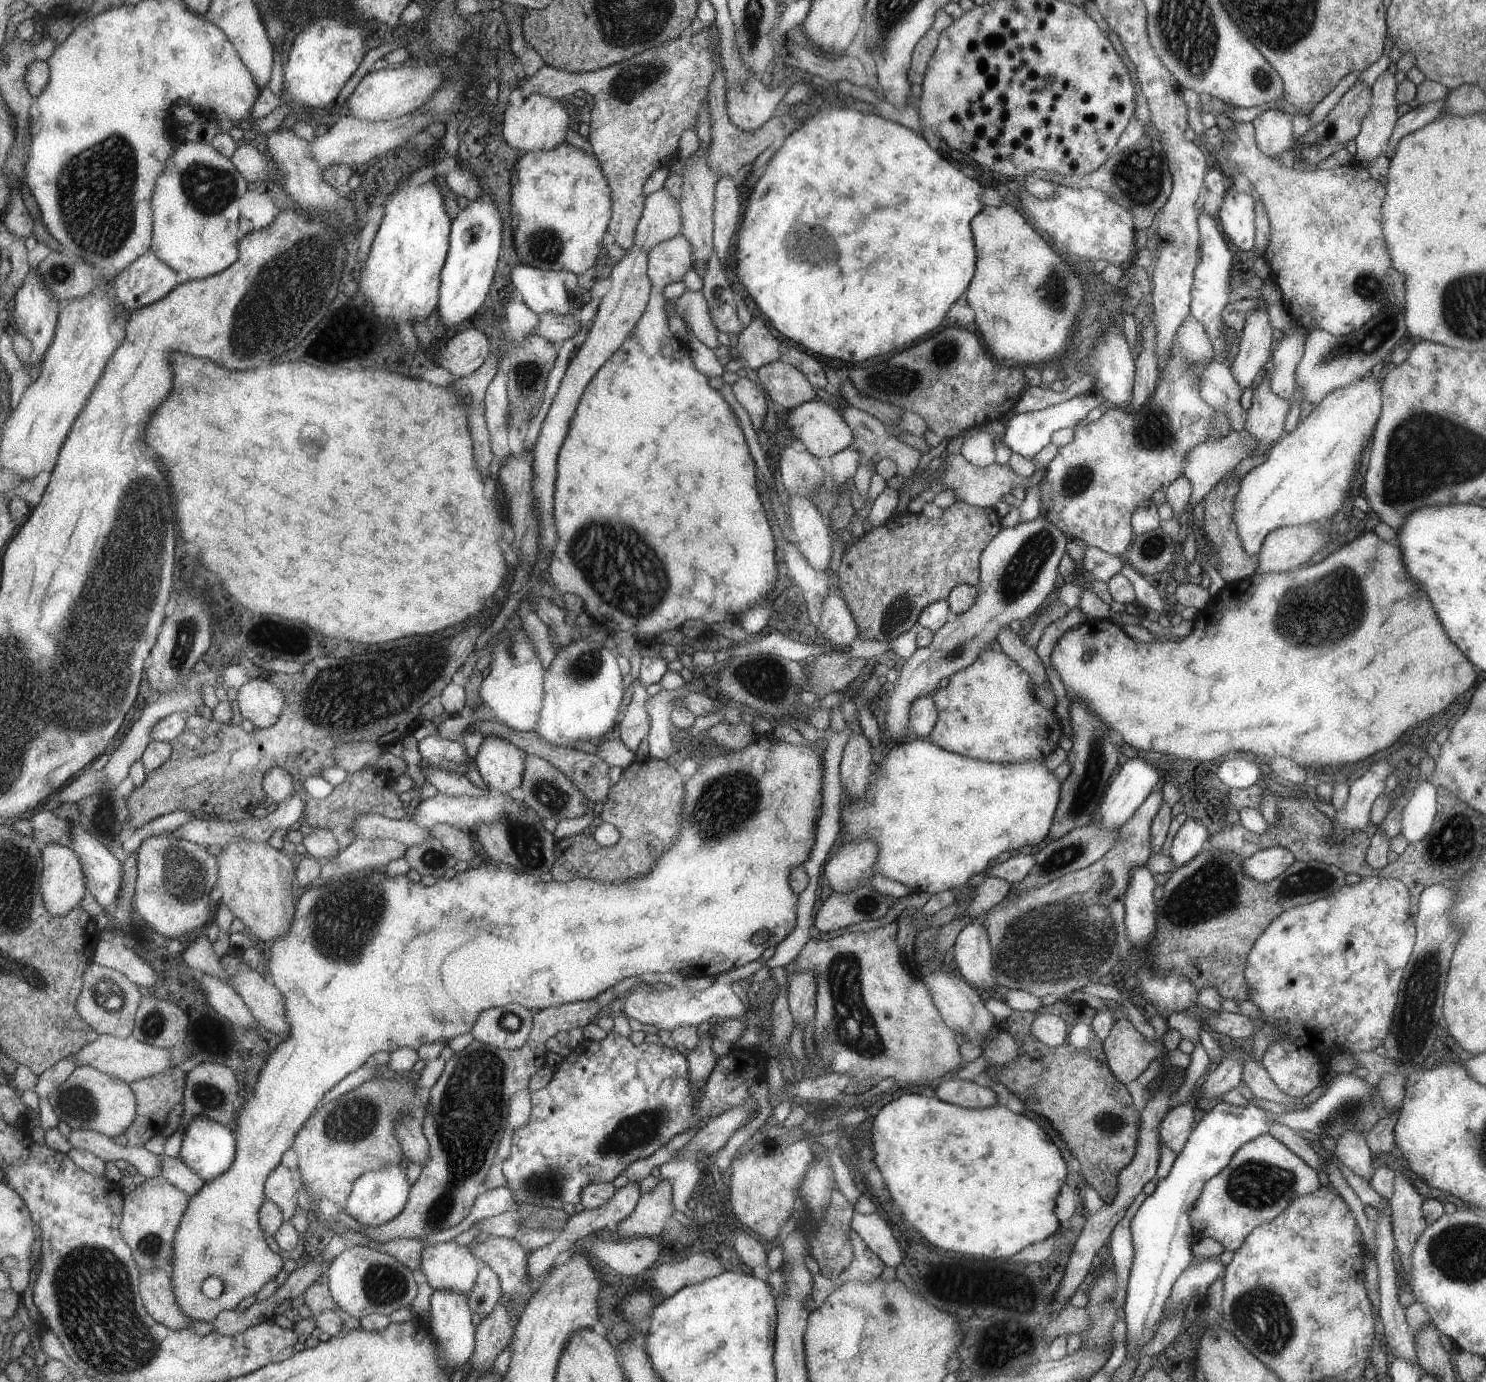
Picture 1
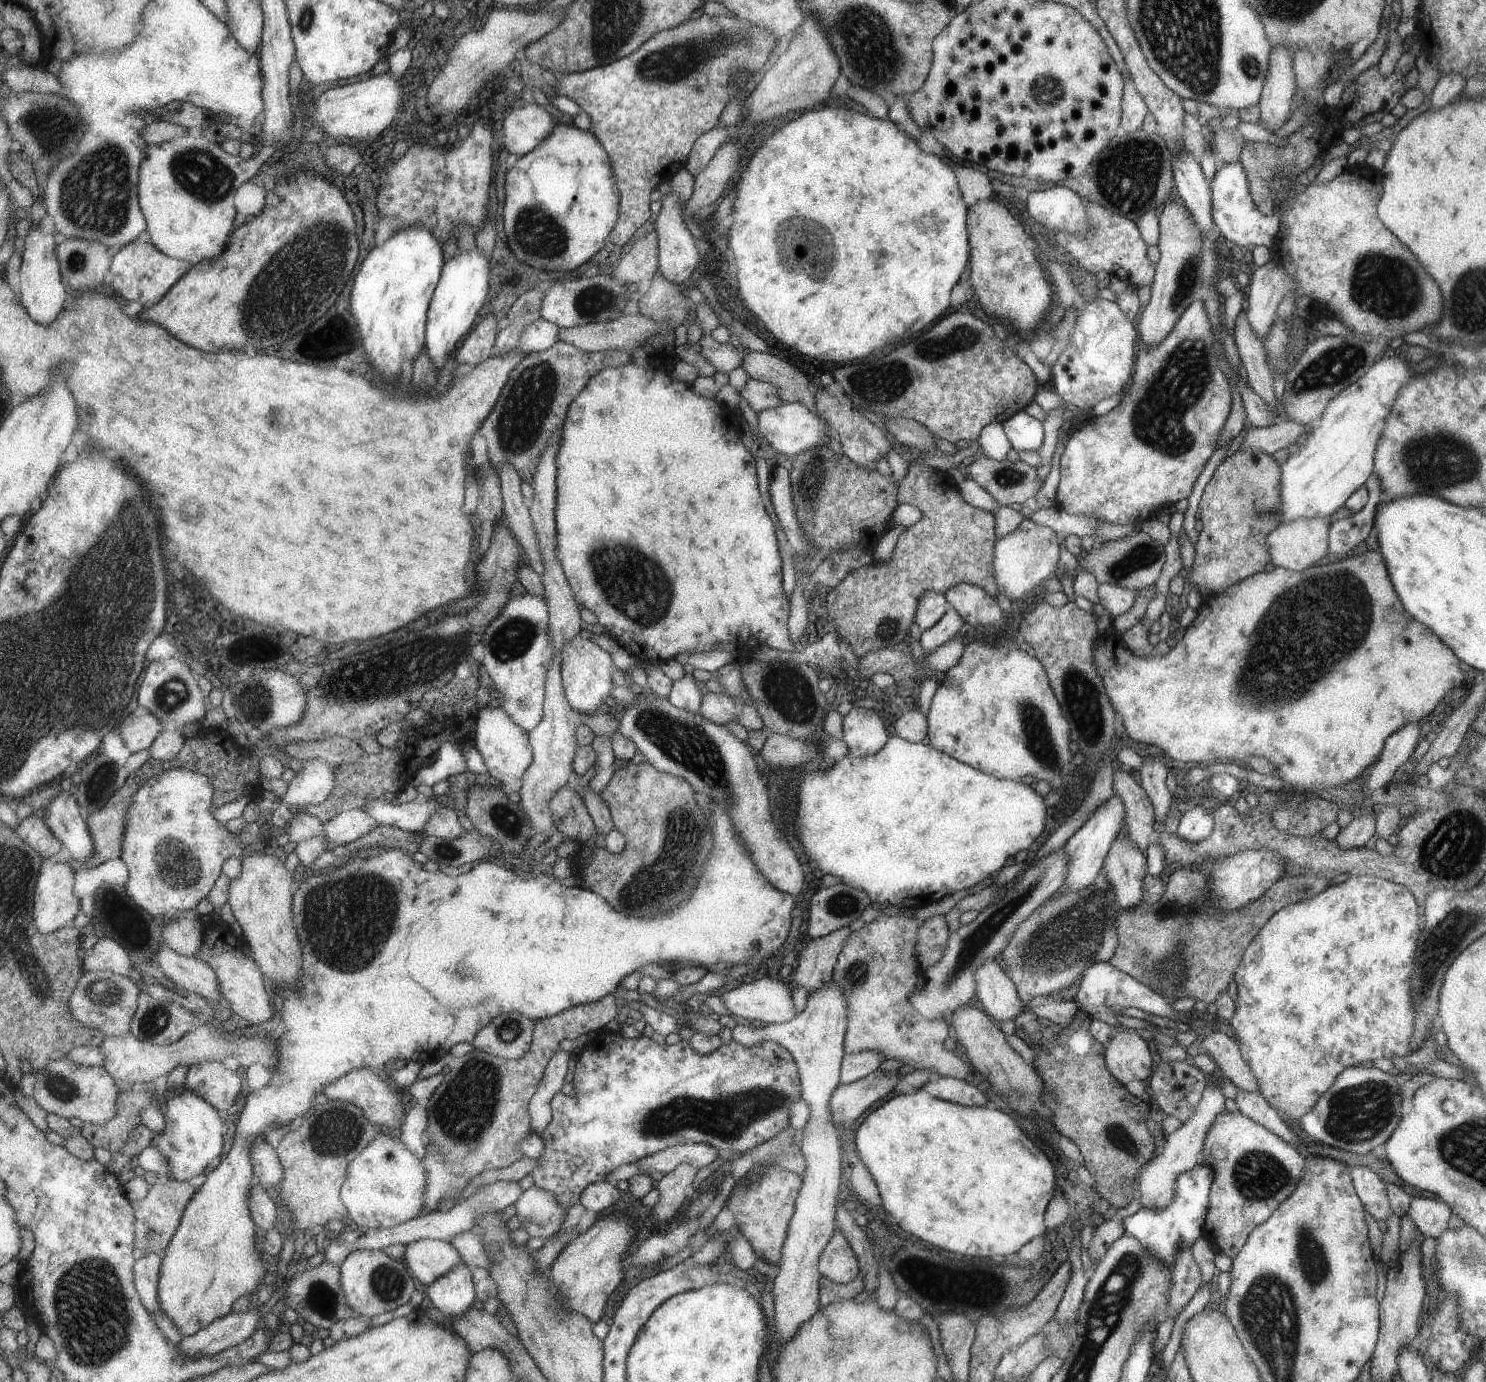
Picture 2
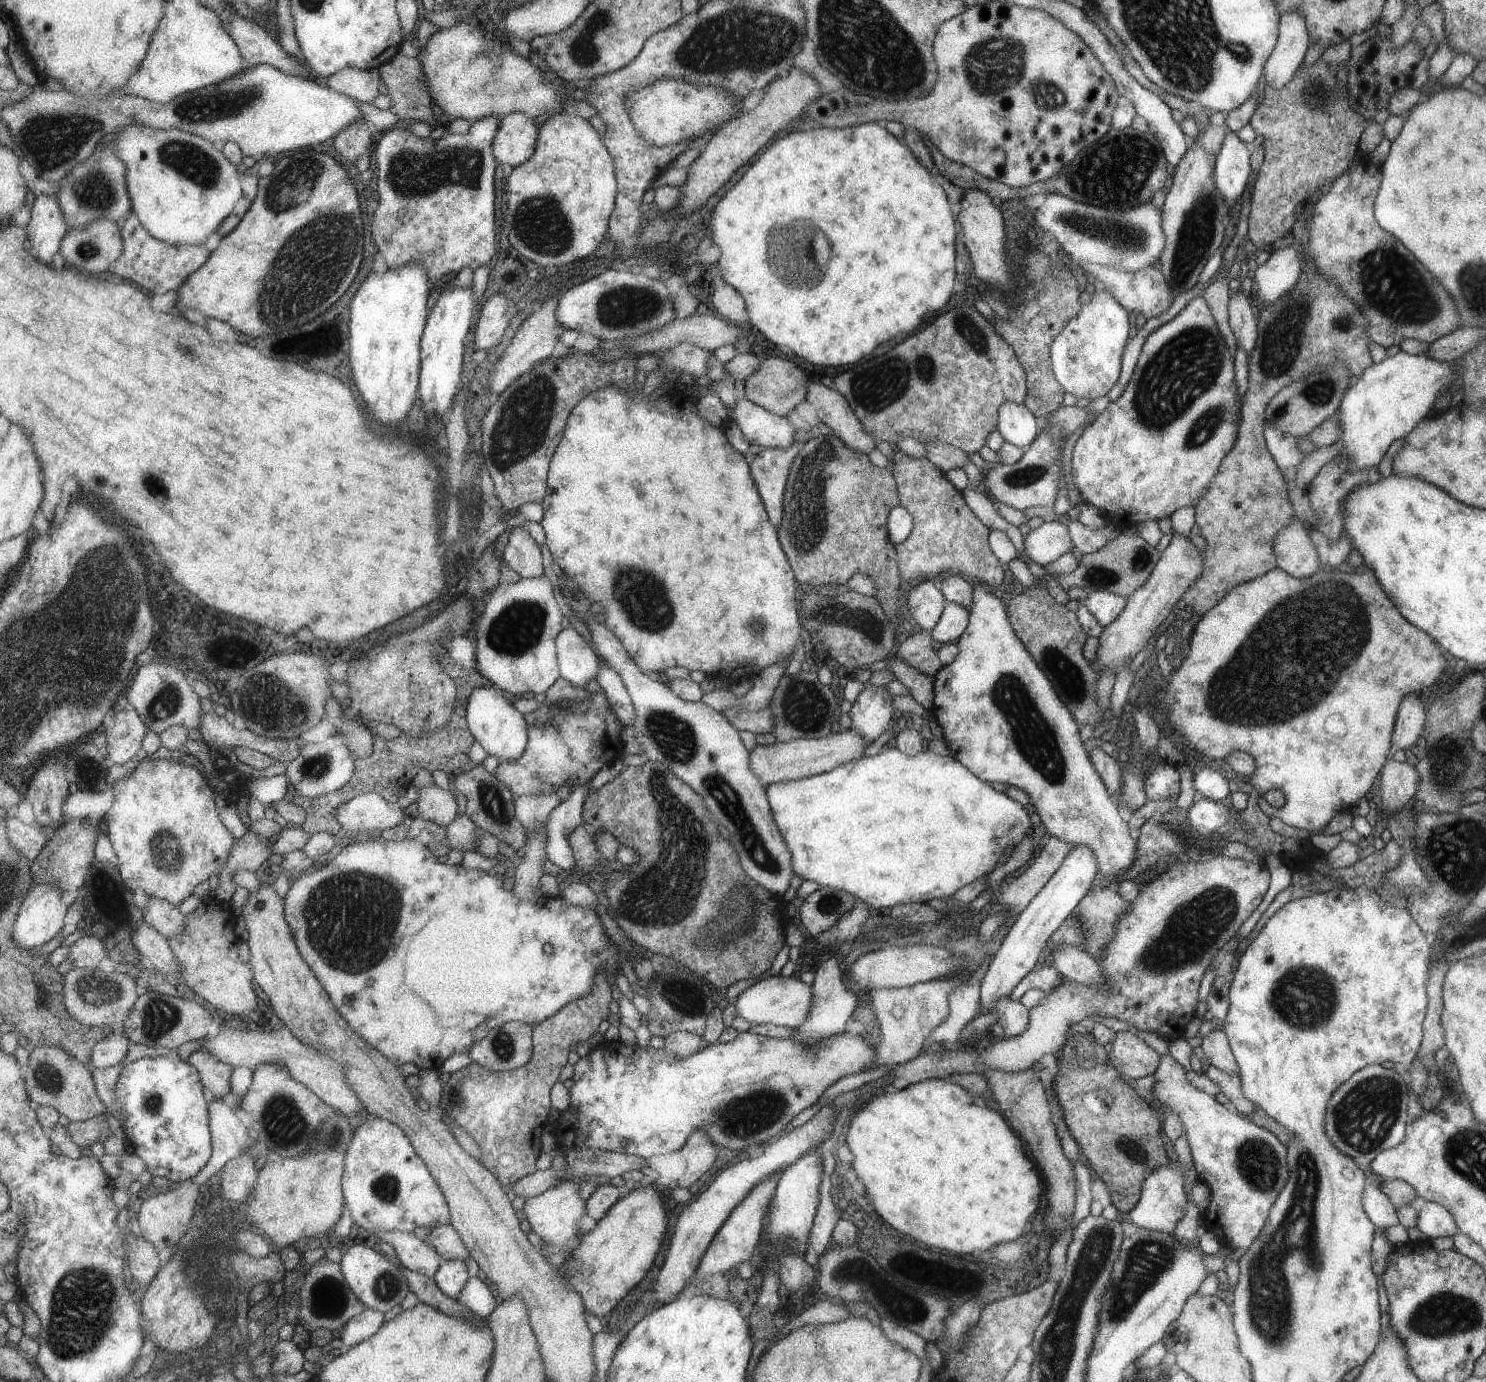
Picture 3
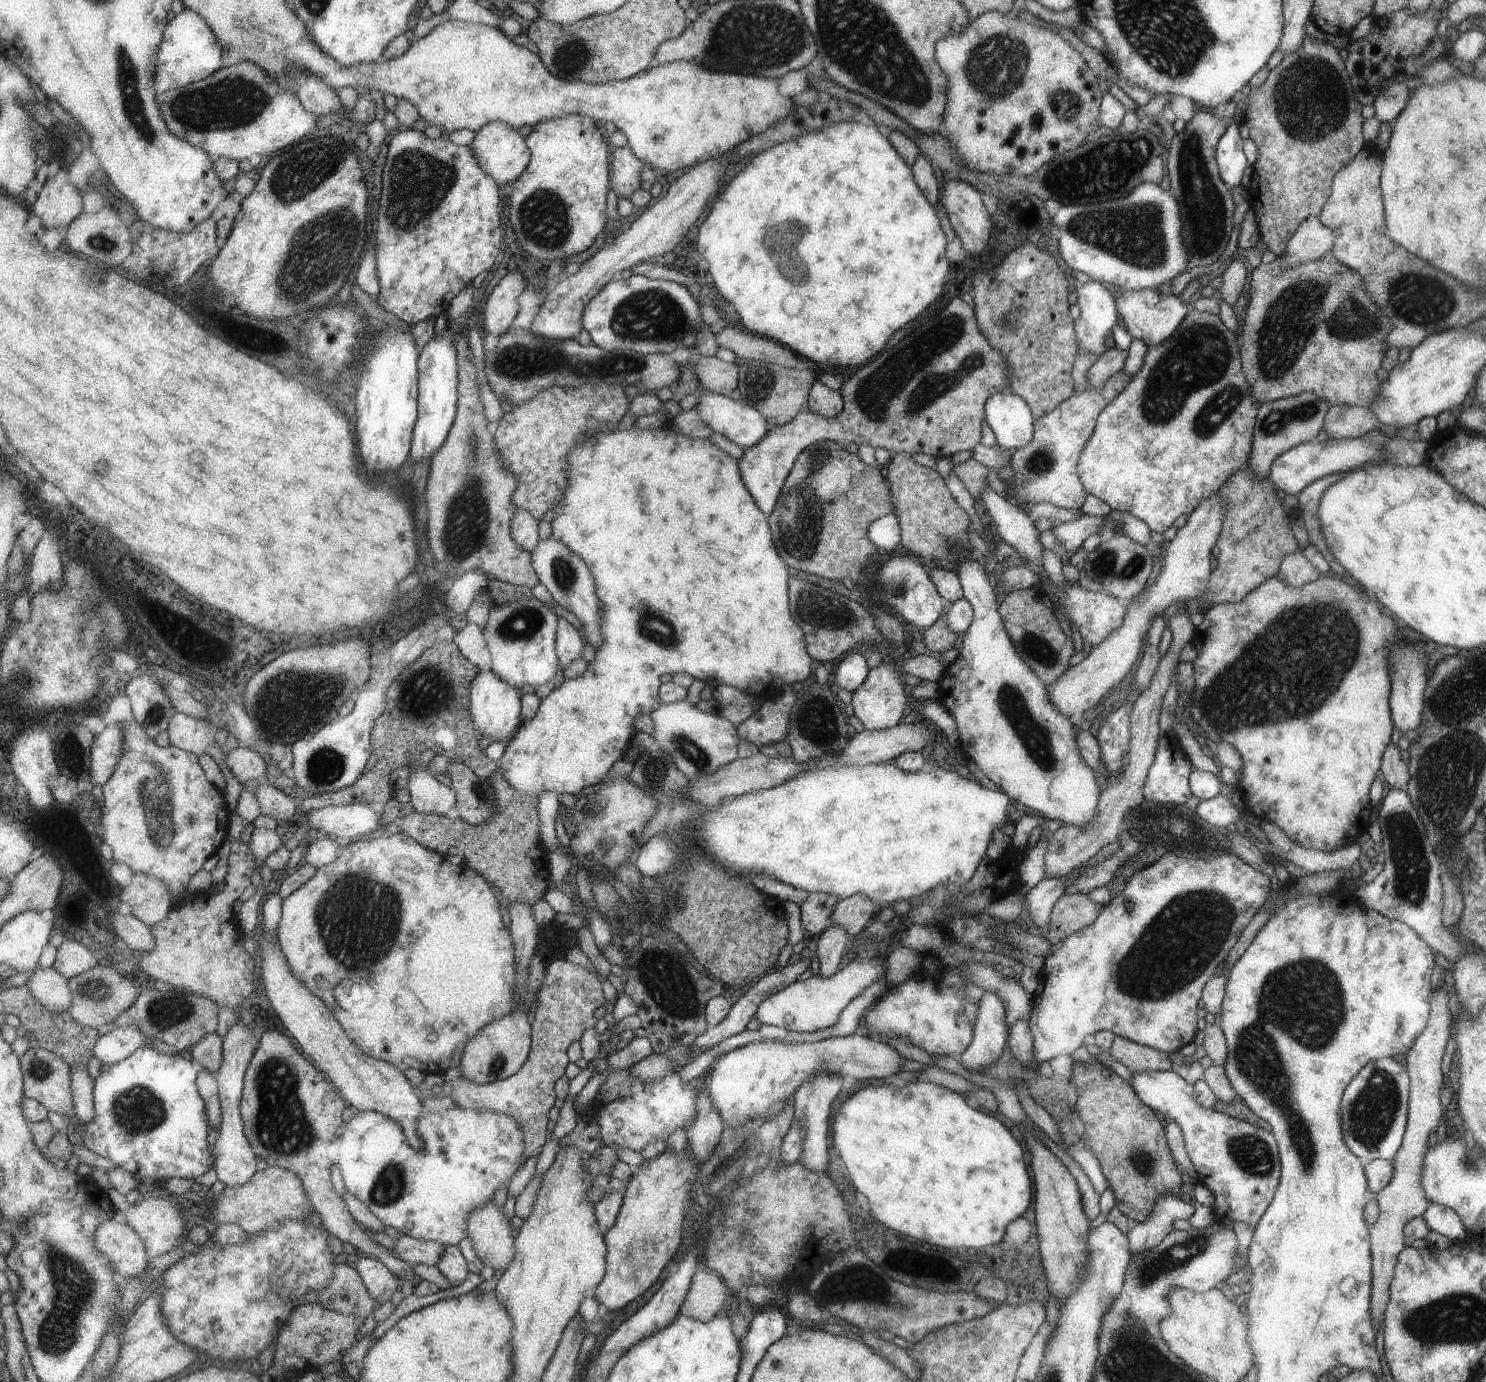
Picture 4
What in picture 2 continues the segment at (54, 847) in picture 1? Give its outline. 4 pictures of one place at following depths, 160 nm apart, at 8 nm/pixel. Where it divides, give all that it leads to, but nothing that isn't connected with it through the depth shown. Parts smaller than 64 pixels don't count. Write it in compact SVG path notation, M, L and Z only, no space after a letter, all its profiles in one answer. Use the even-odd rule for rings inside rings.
M47 862L37 884L35 921L50 934L72 923L81 902L75 894L77 871L69 862Z

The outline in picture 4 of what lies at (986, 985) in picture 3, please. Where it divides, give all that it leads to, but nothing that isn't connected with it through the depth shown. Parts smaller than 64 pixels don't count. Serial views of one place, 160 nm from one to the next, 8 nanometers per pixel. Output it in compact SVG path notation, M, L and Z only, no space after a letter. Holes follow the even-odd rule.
M984 991L978 1005L972 1043L961 1052L958 1061L968 1071L981 1073L981 1068L993 1064L1006 1048L1007 1025L1005 1008L997 994Z

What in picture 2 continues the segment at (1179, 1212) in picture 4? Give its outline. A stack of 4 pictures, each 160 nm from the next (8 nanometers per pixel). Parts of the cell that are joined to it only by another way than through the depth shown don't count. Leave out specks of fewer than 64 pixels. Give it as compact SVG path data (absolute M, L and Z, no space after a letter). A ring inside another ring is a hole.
M1213 1078L1211 1082L1205 1084L1199 1102L1195 1104L1193 1114L1189 1116L1189 1120L1185 1120L1180 1128L1165 1136L1165 1146L1163 1150L1155 1156L1155 1160L1143 1172L1135 1178L1139 1184L1139 1202L1145 1208L1165 1208L1169 1198L1173 1198L1173 1180L1179 1172L1185 1172L1197 1164L1199 1161L1199 1152L1201 1151L1203 1140L1205 1140L1205 1132L1207 1128L1213 1124L1215 1116L1219 1112L1223 1112L1224 1102L1226 1098L1222 1095L1220 1086L1216 1085Z

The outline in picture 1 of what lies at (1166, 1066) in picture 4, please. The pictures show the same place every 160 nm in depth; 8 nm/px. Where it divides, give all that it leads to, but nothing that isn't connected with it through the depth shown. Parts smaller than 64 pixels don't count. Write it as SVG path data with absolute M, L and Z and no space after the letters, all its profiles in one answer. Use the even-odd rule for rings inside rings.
M1116 1014L1107 1038L1102 1041L1106 1064L1113 1077L1125 1085L1135 1080L1153 1058L1163 1059L1167 1049L1161 1039L1147 1040Z

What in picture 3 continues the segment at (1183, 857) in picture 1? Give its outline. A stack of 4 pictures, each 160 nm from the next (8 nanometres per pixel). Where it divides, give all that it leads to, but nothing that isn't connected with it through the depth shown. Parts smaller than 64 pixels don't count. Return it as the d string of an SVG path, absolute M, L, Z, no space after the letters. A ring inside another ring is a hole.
M1195 799L1185 820L1189 826L1204 833L1213 833L1232 821L1233 811L1226 802L1210 799Z

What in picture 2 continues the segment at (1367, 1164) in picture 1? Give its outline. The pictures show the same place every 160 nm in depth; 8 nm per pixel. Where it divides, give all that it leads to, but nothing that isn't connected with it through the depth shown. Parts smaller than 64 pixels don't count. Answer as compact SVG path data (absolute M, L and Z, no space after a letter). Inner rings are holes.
M1355 1166L1352 1171L1353 1185L1359 1198L1364 1202L1365 1212L1373 1216L1375 1221L1382 1220L1389 1216L1390 1206L1383 1182L1368 1167Z

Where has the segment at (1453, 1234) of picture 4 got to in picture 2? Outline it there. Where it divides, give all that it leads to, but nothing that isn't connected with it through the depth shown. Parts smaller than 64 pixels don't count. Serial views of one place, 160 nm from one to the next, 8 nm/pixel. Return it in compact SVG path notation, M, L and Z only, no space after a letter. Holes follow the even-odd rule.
M1412 1198L1406 1212L1423 1237L1437 1238L1447 1227L1451 1212L1445 1202L1433 1198Z

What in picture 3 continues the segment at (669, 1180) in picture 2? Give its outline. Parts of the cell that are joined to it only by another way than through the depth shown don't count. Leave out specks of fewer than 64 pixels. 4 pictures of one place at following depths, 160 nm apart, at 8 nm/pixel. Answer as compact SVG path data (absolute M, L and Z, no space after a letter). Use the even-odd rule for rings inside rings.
M699 1128L697 1132L689 1135L688 1142L680 1148L680 1152L685 1160L685 1170L673 1187L688 1189L709 1170L715 1160L716 1152L711 1140L707 1140L707 1134Z

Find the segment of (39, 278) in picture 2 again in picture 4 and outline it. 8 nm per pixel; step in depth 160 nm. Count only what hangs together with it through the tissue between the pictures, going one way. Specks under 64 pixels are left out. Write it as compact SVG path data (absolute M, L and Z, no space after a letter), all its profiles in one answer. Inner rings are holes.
M69 167L45 180L31 212L40 216L45 230L70 224L83 214L83 190L71 184Z

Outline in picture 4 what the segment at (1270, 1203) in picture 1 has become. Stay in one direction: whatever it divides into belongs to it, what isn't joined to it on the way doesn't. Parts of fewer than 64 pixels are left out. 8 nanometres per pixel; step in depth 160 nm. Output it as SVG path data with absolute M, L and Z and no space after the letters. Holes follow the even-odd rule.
M1170 1070L1132 1074L1131 1084L1136 1089L1140 1101L1147 1104L1149 1108L1153 1108L1154 1112L1161 1112L1163 1117L1170 1117L1181 1128L1185 1152L1194 1168L1194 1182L1203 1184L1213 1194L1214 1203L1211 1206L1213 1220L1230 1229L1233 1220L1247 1224L1249 1228L1254 1229L1275 1198L1276 1188L1280 1182L1280 1156L1279 1146L1275 1144L1276 1137L1271 1132L1251 1126L1249 1122L1199 1106L1193 1096L1193 1084L1188 1084Z

